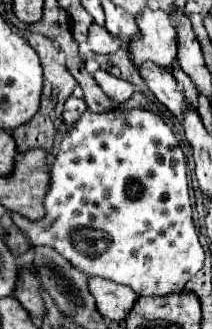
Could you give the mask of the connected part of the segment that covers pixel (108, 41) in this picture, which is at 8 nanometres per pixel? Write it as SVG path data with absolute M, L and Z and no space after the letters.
M93 24L89 28L89 44L91 44L91 50L97 54L111 54L123 46L121 40L117 40L115 36L109 36L107 28L99 24Z

